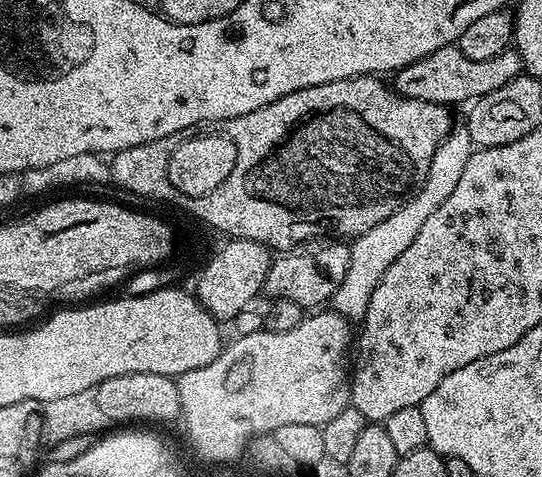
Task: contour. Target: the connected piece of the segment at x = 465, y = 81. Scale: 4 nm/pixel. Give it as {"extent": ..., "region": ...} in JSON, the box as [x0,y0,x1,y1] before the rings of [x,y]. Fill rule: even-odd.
{"extent":[393,46,524,105],"region":[[[457,46],[438,48],[425,58],[400,68],[393,76],[393,87],[396,92],[409,98],[417,98],[434,104],[466,105],[482,98],[485,94],[493,94],[493,90],[501,90],[524,75],[521,54],[514,46],[501,50],[501,54],[493,54],[493,58],[465,58]]]}

